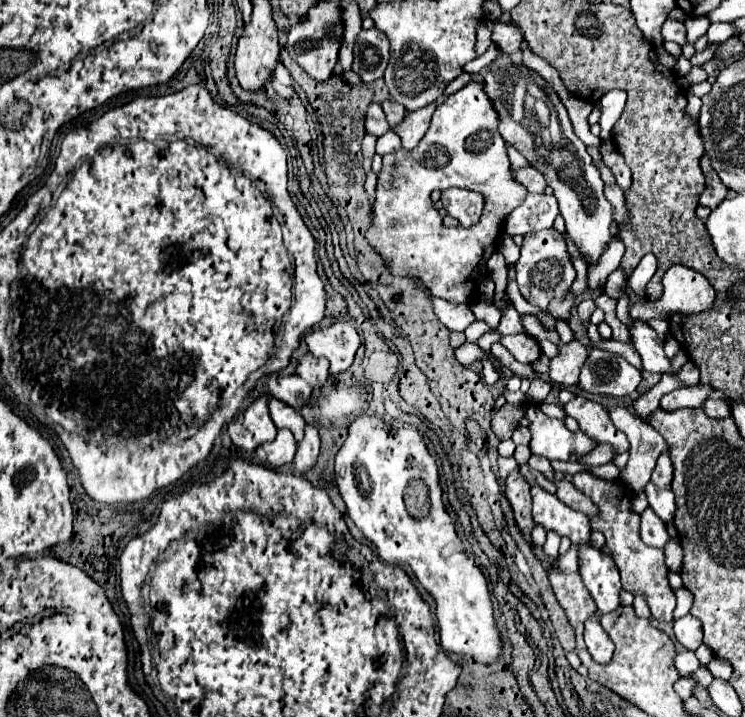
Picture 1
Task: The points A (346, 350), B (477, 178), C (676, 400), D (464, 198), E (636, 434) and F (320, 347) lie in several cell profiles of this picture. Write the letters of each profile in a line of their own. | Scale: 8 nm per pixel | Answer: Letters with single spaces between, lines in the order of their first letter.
A F
B
C
D
E

